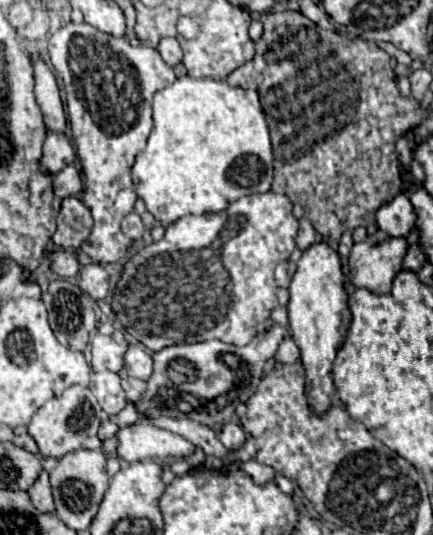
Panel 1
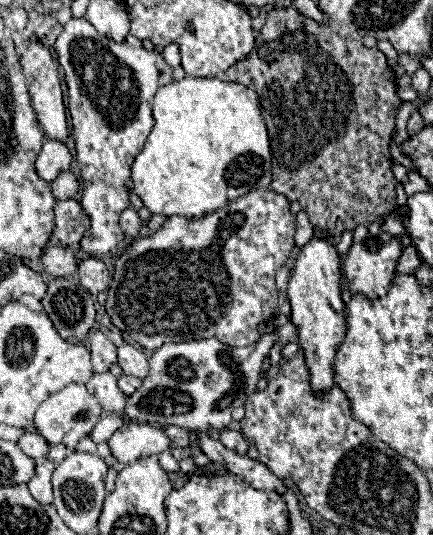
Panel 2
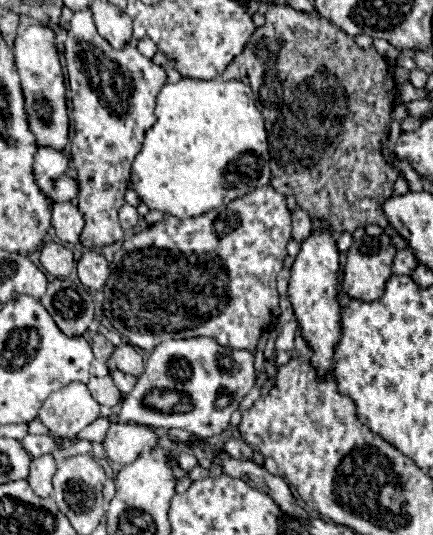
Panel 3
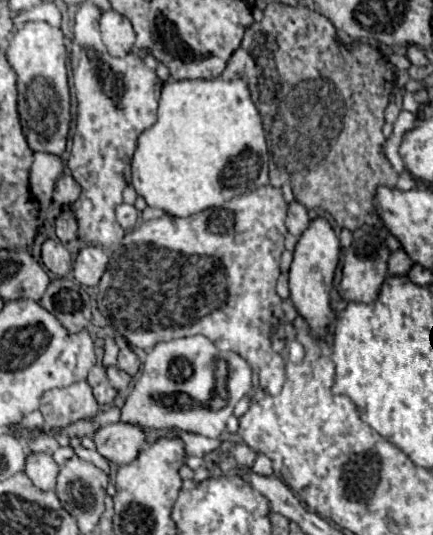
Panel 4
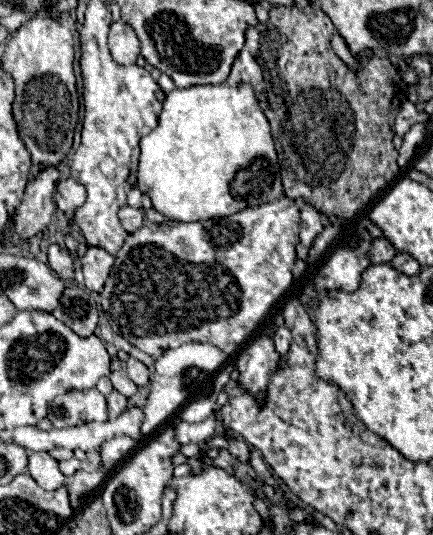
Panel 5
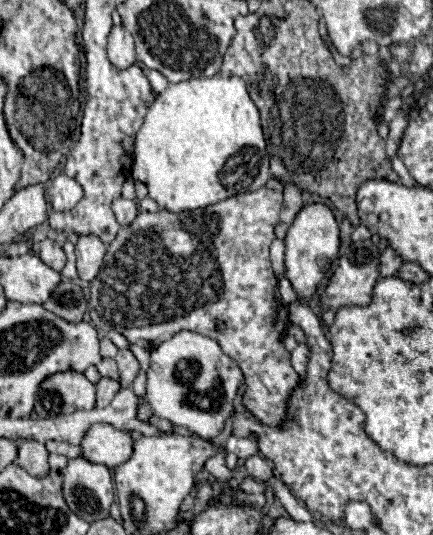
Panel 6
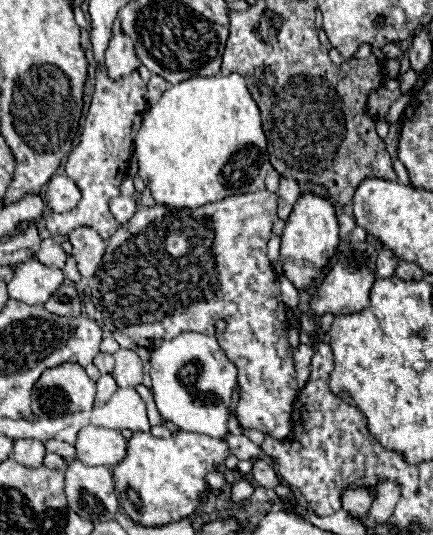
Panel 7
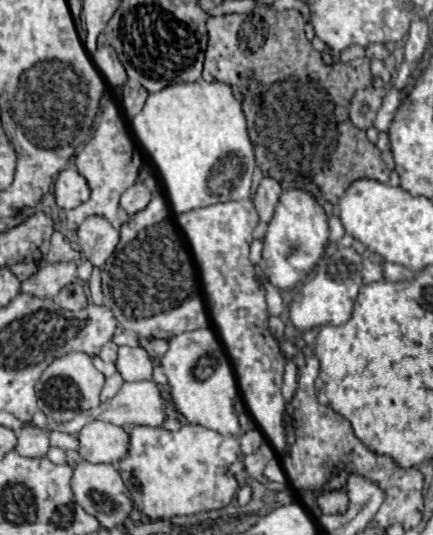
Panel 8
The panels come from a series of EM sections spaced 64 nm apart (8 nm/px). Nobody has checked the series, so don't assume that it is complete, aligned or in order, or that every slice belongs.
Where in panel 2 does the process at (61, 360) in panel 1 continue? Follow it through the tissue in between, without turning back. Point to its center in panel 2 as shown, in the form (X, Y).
(3, 373)

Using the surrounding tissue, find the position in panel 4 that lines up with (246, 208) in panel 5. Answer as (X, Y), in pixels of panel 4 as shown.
(233, 196)

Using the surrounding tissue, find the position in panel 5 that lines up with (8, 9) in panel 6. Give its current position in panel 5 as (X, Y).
(10, 11)

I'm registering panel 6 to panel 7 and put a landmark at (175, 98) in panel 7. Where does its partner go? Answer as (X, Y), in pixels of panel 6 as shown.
(175, 98)

